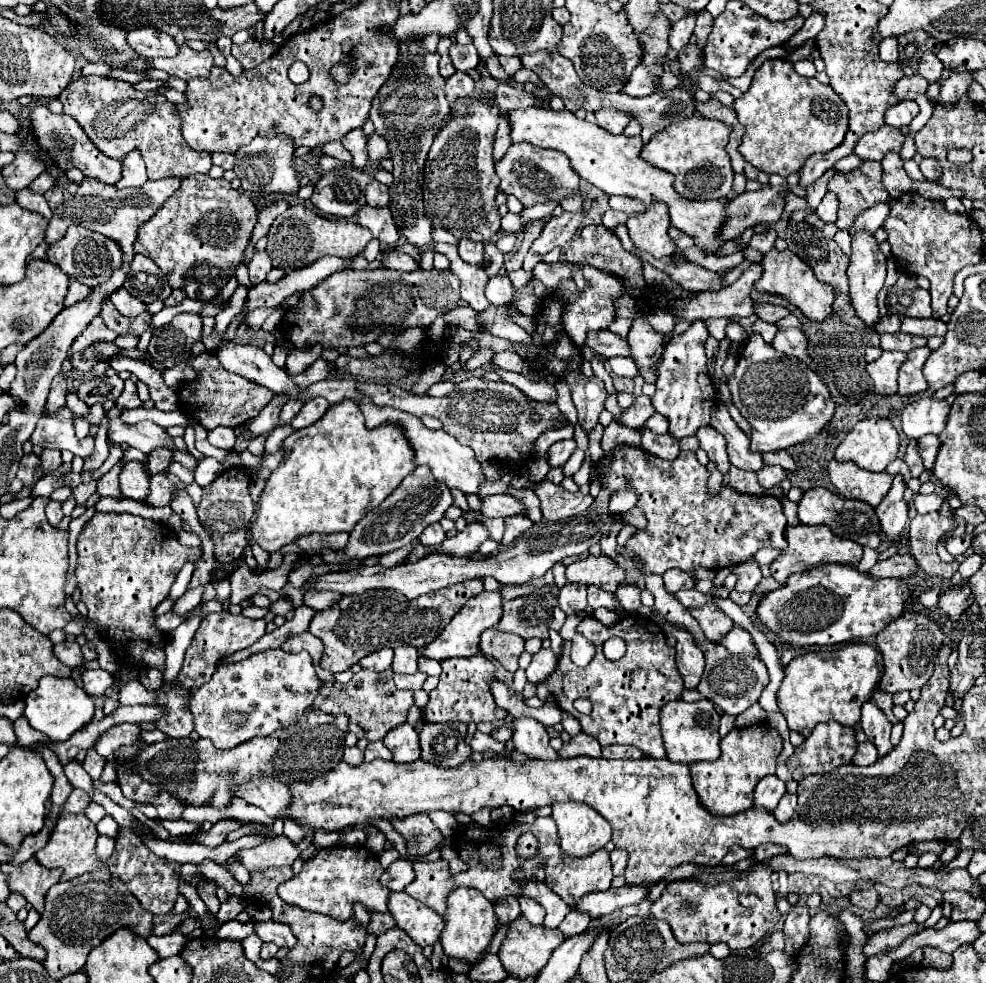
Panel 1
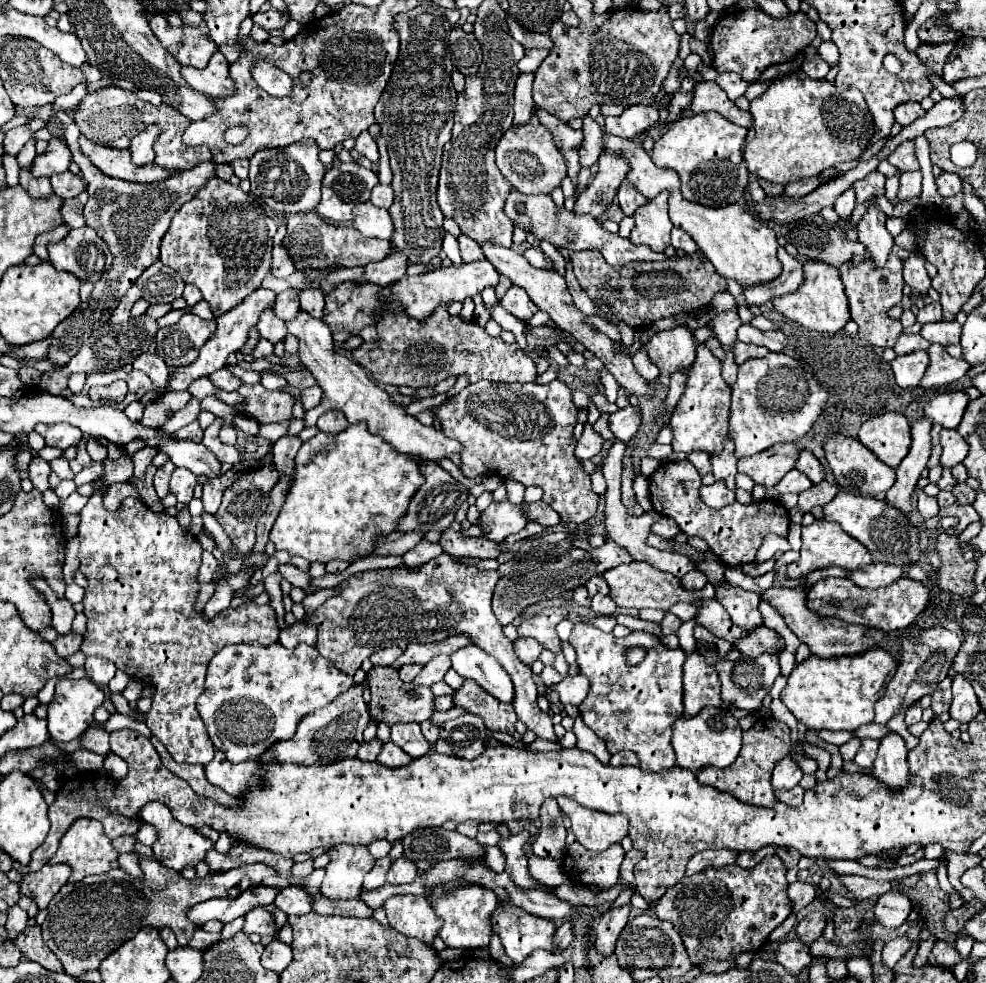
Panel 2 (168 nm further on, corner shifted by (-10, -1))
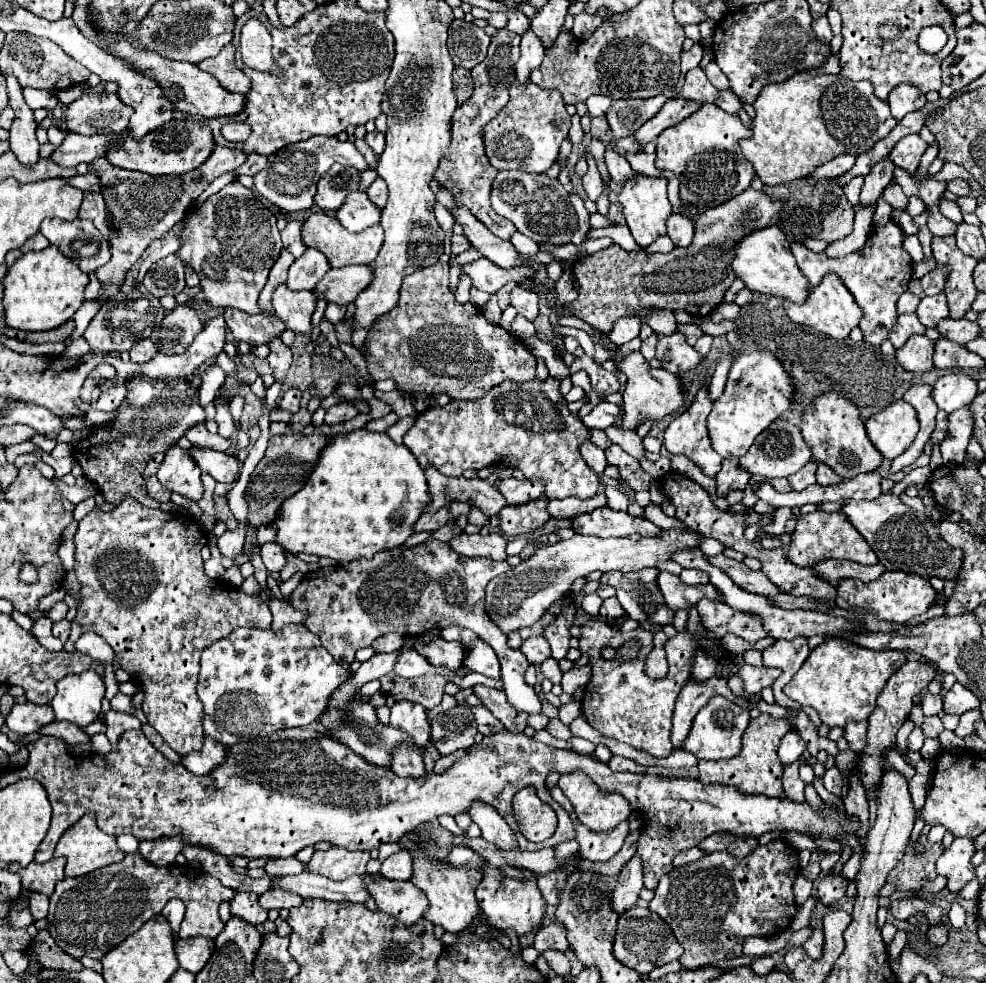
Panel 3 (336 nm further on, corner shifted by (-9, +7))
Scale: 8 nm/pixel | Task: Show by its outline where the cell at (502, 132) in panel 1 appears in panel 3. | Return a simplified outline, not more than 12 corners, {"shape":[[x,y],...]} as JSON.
{"shape":[[532,34],[522,36],[522,56],[516,62],[516,80],[528,82],[542,64],[544,46]]}

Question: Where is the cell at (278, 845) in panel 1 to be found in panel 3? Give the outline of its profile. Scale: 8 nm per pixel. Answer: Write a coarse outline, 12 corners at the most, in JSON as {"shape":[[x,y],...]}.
{"shape":[[130,852],[60,880],[56,946],[100,960],[158,916],[186,906],[180,938],[216,938],[218,878]]}

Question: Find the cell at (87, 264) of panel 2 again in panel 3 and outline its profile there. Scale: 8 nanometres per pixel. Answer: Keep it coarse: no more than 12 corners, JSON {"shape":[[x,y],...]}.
{"shape":[[48,218],[40,232],[86,274],[110,260],[92,222]]}

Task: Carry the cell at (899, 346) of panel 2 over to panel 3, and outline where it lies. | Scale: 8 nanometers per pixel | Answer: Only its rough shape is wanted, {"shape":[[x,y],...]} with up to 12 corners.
{"shape":[[900,314],[890,332],[894,348],[914,334],[924,334],[916,314]]}

